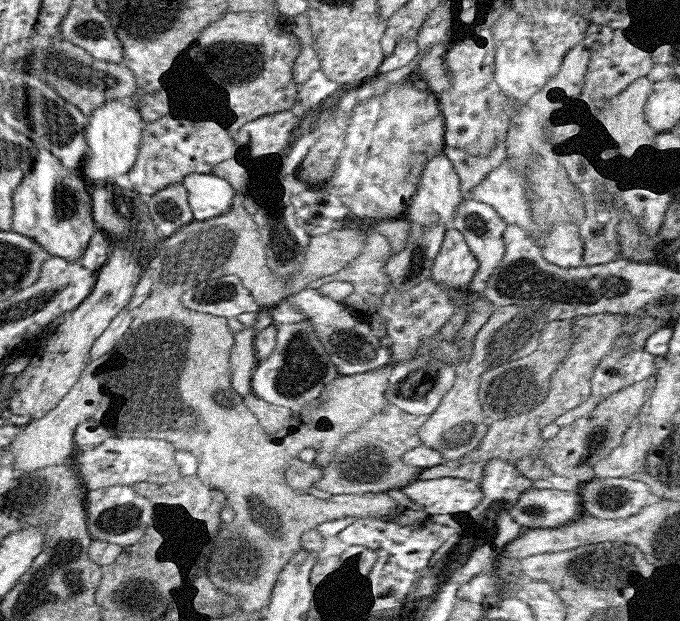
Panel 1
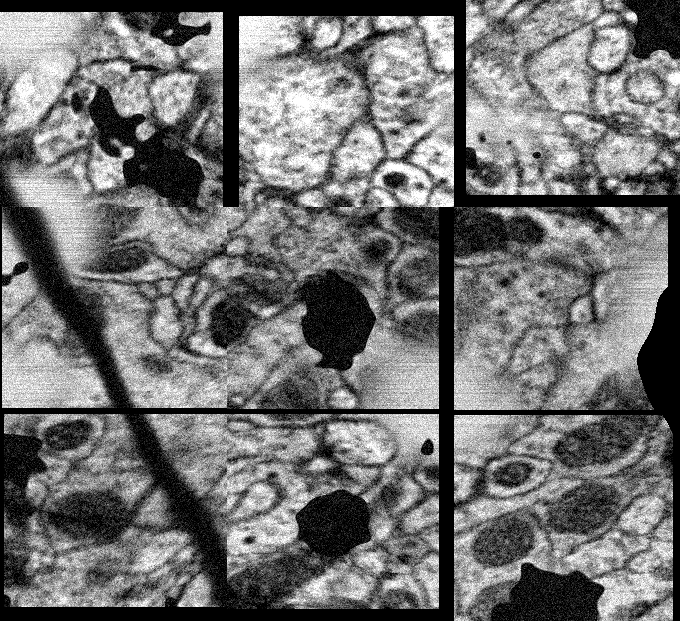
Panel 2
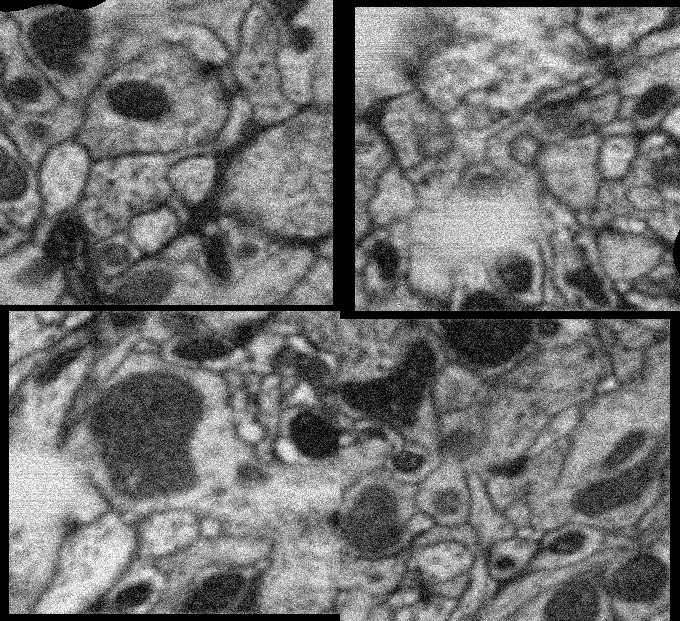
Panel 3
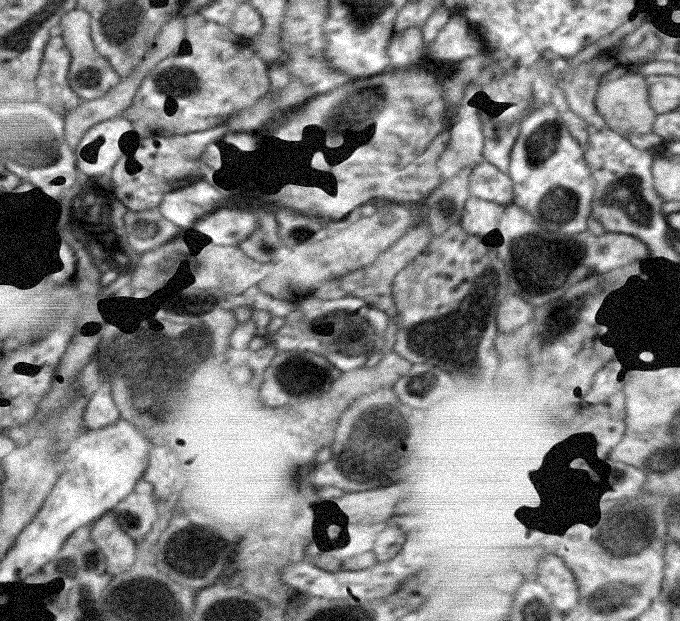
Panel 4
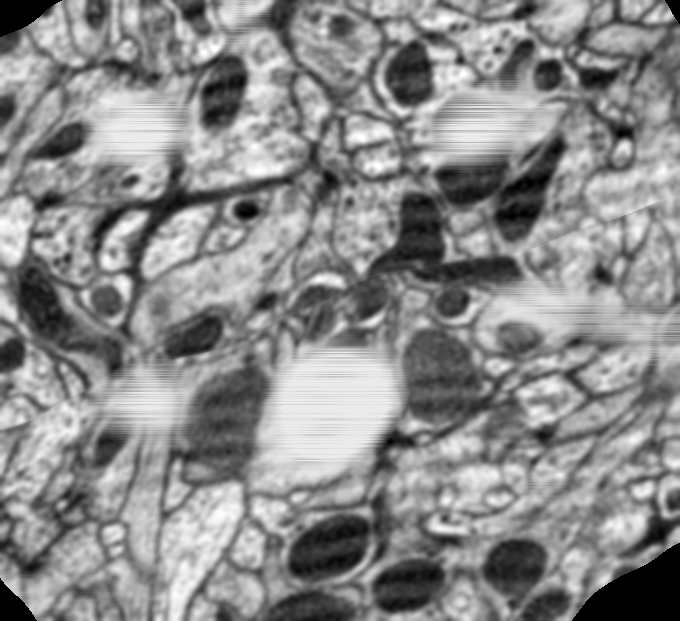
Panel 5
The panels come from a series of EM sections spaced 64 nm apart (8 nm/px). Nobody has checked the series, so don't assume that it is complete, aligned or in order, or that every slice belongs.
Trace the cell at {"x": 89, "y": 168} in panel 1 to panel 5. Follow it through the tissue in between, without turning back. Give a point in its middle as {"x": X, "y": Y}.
{"x": 10, "y": 232}

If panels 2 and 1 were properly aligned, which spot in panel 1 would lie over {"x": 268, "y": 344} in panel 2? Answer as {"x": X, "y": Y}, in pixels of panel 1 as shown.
{"x": 341, "y": 401}

